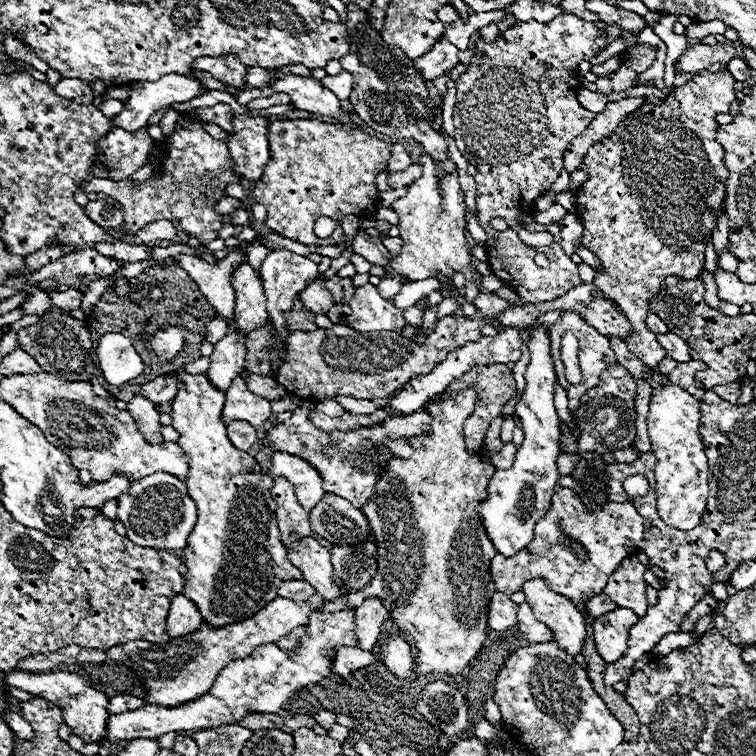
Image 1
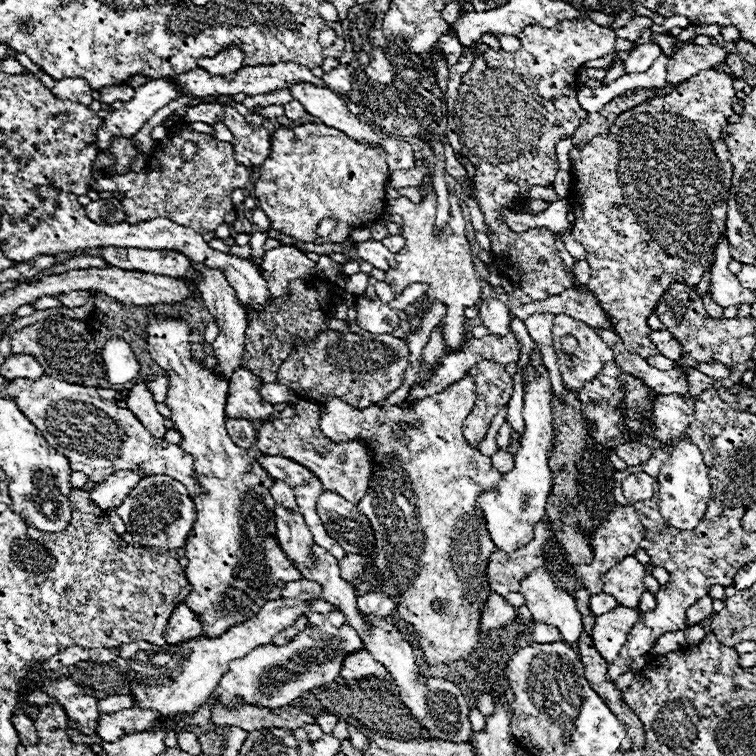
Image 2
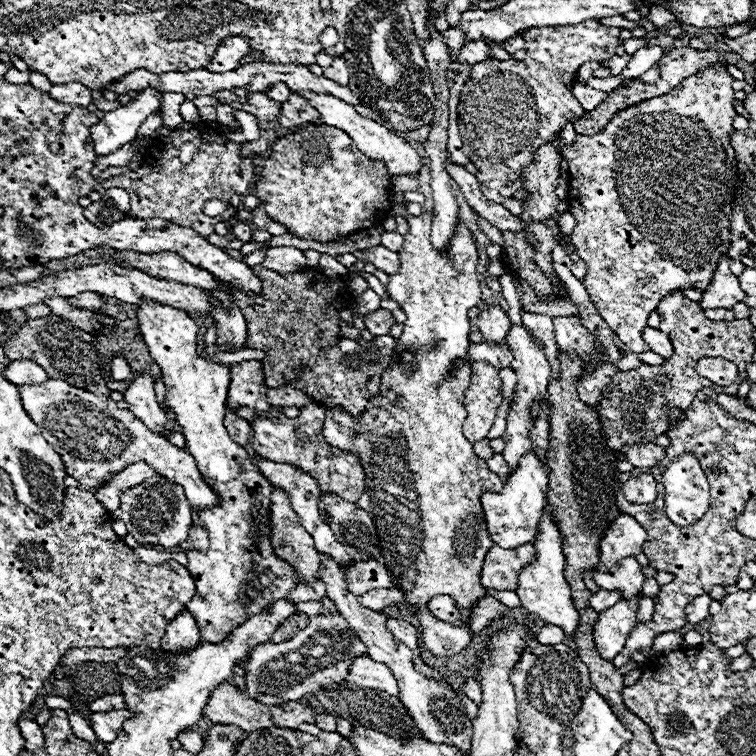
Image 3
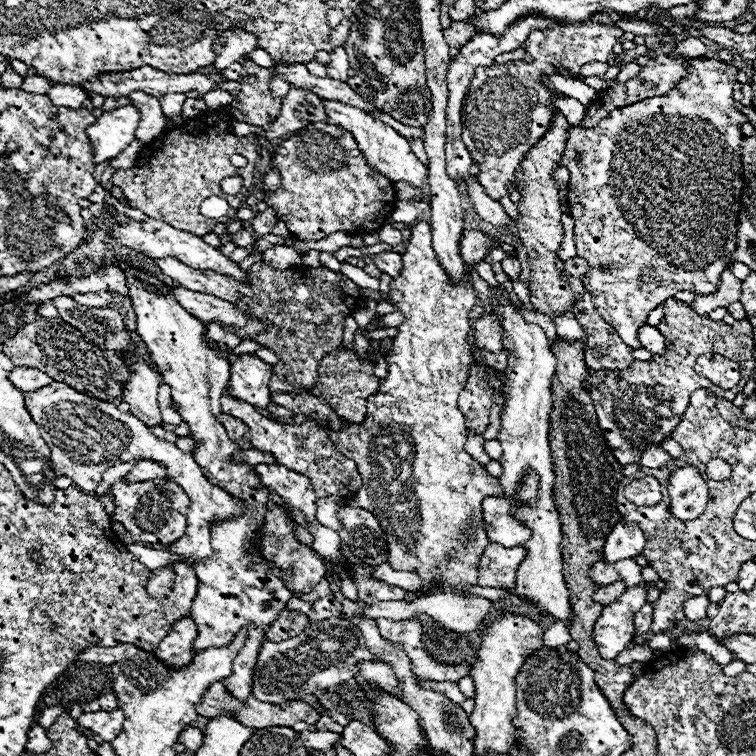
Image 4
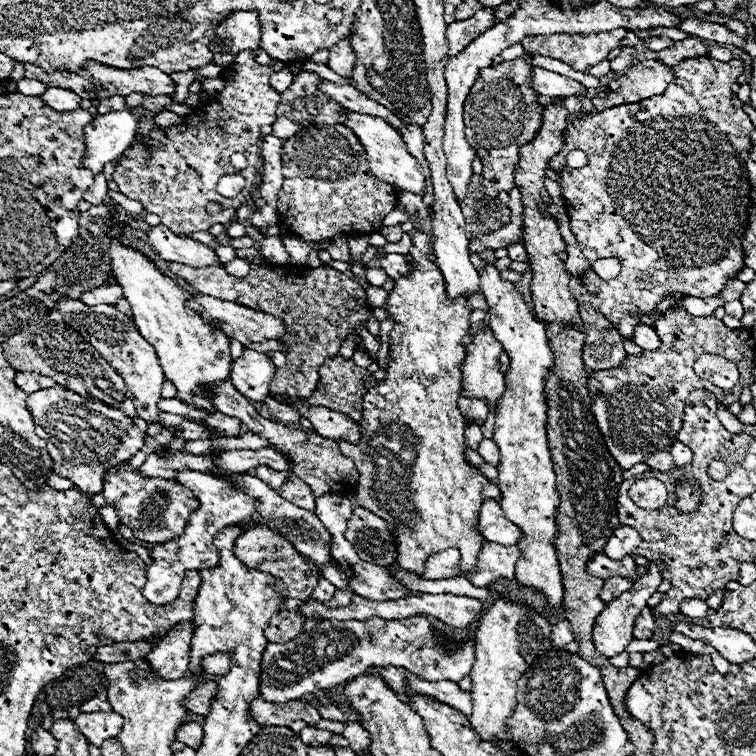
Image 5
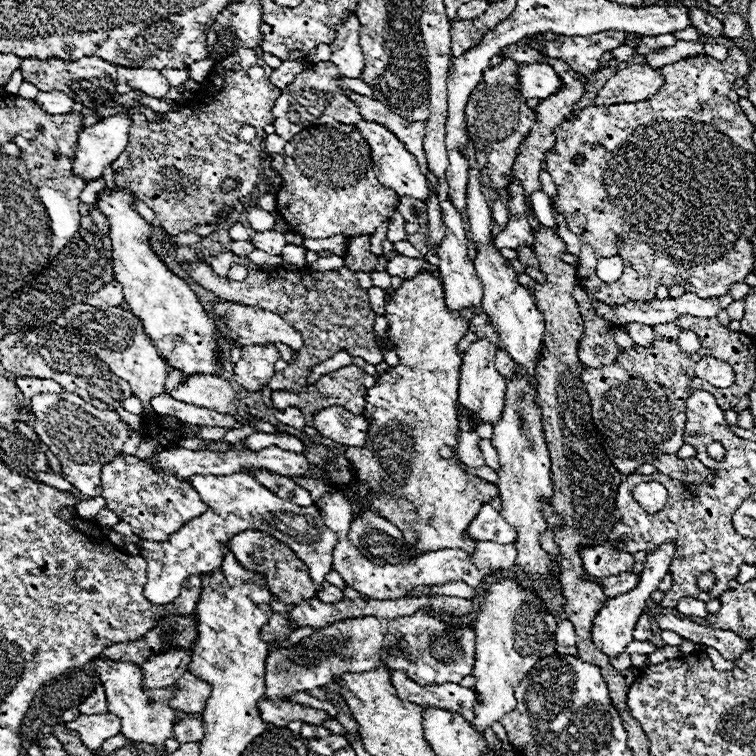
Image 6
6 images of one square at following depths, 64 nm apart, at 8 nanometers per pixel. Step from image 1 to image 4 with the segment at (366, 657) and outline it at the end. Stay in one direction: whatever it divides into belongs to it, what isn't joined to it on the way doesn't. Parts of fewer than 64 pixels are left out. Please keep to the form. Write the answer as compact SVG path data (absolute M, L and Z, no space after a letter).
M362 660L358 664L358 672L354 676L354 680L358 684L364 684L364 682L370 682L378 688L382 688L384 692L400 698L402 696L402 690L400 690L400 684L398 684L398 678L396 674L392 672L392 668L384 662L372 662L372 660Z

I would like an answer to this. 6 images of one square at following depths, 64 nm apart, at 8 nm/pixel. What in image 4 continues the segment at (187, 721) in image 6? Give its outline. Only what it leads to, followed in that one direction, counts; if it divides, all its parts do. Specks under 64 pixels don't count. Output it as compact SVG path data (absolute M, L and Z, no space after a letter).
M186 728L180 738L178 738L180 744L184 744L190 752L196 752L200 746L202 746L202 730L200 728Z

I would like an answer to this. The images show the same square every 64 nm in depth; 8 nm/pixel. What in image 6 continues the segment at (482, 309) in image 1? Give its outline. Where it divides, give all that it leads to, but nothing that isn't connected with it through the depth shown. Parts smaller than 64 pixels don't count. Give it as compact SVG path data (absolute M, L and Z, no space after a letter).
M478 338L468 346L462 358L462 372L460 372L460 390L458 390L458 402L466 410L478 412L478 418L474 418L474 426L480 426L482 422L492 422L502 416L504 408L504 394L506 394L506 380L504 376L496 370L494 356L498 352L498 346L490 342L488 338Z

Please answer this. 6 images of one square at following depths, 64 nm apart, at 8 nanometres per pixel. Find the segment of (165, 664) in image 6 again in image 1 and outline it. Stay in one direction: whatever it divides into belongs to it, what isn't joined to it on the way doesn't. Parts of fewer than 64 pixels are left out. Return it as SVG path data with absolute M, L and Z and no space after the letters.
M174 594L170 598L170 612L168 612L168 622L166 622L168 634L172 638L178 638L188 632L196 632L200 624L202 624L202 616L196 604L192 604L192 600L186 598L184 594Z

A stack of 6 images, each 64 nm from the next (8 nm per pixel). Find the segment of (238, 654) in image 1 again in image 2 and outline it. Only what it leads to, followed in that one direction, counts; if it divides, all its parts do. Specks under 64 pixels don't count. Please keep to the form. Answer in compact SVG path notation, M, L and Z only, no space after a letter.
M290 598L268 600L254 618L230 626L222 636L208 638L202 634L188 642L164 646L148 642L124 644L118 648L116 662L132 682L132 698L136 700L136 706L152 708L160 714L190 714L214 692L232 660L244 658L256 646L270 644L276 634L292 626L302 614L306 614L306 602L294 602Z

